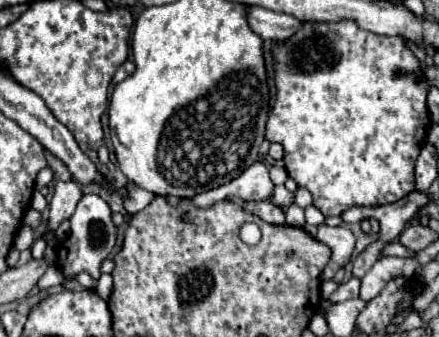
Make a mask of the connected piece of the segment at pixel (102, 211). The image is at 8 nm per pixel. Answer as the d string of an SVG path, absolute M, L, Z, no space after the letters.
M85 194L79 200L75 214L69 218L69 233L57 249L57 266L63 272L63 276L73 278L81 272L89 272L93 278L101 276L101 264L113 252L117 242L117 228L111 216L111 206L101 196Z

